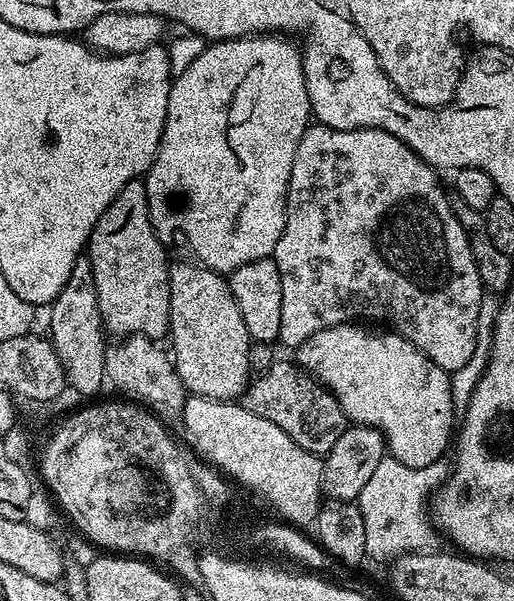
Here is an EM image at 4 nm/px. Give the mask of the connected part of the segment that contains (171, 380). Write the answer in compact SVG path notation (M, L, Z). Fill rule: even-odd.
M126 337L116 342L118 345L110 344L105 350L105 379L110 386L114 385L118 389L122 398L128 399L134 403L140 403L144 408L157 415L166 415L165 413L180 414L187 390L185 385L179 379L177 368L173 366L173 358L168 352L160 349L158 342L152 337Z

